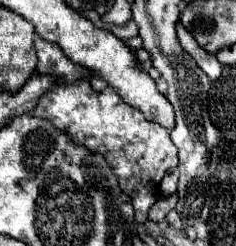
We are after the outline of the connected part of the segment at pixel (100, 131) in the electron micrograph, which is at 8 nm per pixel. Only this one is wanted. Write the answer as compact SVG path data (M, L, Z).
M36 37L34 49L38 55L36 73L58 77L58 85L40 97L32 115L48 119L50 123L54 123L54 127L58 127L58 131L68 133L70 139L74 139L74 143L86 145L92 153L102 155L116 173L116 177L122 175L120 189L132 199L136 219L140 219L138 223L144 223L148 219L150 207L160 197L158 185L162 177L178 165L178 153L170 139L170 133L158 127L156 123L146 121L144 115L138 109L124 103L116 91L94 91L90 87L90 75L86 75L86 69L72 63L56 43L48 43Z

